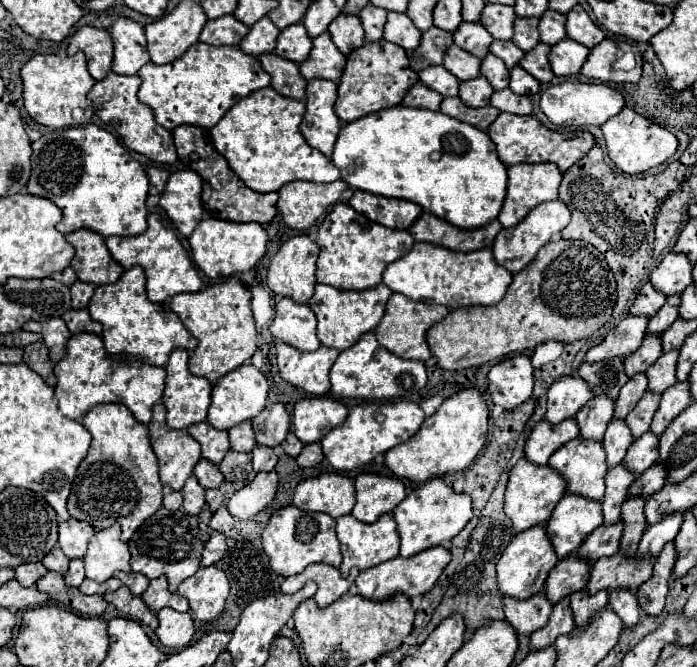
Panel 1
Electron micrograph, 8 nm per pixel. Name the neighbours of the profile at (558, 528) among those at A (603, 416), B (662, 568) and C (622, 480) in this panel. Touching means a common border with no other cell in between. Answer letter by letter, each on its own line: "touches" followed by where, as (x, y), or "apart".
A: apart
B: apart
C: touches (602, 511)

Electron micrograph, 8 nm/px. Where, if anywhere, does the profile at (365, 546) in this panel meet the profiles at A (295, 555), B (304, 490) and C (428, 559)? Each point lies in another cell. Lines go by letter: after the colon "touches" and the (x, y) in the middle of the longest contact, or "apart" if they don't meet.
A: touches (338, 542)
B: touches (343, 515)
C: touches (379, 563)

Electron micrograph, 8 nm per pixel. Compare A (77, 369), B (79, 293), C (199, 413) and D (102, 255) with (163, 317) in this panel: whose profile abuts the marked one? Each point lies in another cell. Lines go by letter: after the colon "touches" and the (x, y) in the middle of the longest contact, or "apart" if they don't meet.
A: touches (145, 362)
B: touches (91, 297)
C: touches (175, 349)
D: touches (114, 281)

